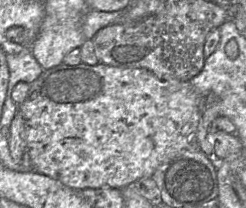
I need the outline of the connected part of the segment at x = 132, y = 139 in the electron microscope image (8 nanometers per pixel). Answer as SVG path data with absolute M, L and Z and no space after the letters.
M80 63L69 66L59 64L43 70L41 75L29 84L26 99L18 105L26 130L27 151L33 171L55 179L76 191L84 189L114 188L122 189L141 178L151 178L153 173L163 164L174 159L180 152L195 145L198 123L203 111L203 99L189 81L176 79L163 80L142 68L119 68L102 63L88 65Z

